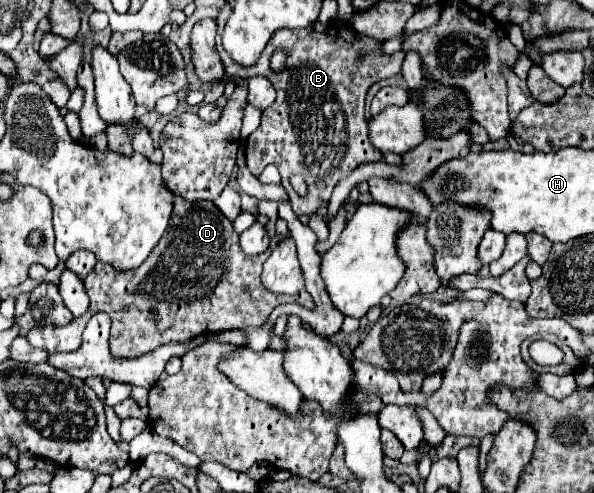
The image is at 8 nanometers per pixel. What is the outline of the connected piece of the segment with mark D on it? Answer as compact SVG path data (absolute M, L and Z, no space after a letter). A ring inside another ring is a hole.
M175 196L173 214L169 228L165 230L159 244L153 248L153 252L147 256L147 260L127 272L117 272L113 266L105 262L97 262L93 272L85 278L85 292L89 296L89 310L73 318L67 326L45 326L45 328L33 328L27 334L27 340L41 350L53 352L73 352L81 344L81 334L89 318L97 312L107 312L111 316L111 338L109 348L113 356L117 358L137 358L147 352L153 352L157 346L167 342L187 342L195 336L213 336L223 330L231 328L255 328L263 326L271 310L285 302L295 302L307 310L313 308L313 300L309 292L303 288L295 296L283 296L269 292L261 284L261 266L269 258L271 250L267 250L261 256L245 256L239 248L239 234L233 230L233 222L227 220L219 208L215 208L213 202L187 202L181 196Z

